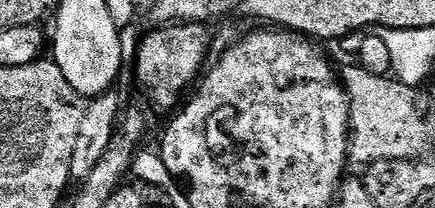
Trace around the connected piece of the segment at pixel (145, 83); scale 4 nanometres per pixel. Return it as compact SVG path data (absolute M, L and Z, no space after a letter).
M186 21L155 28L156 31L141 38L135 60L135 80L139 88L144 89L154 108L168 112L175 110L181 102L182 93L196 75L201 74L200 69L212 43L209 29L207 24Z

